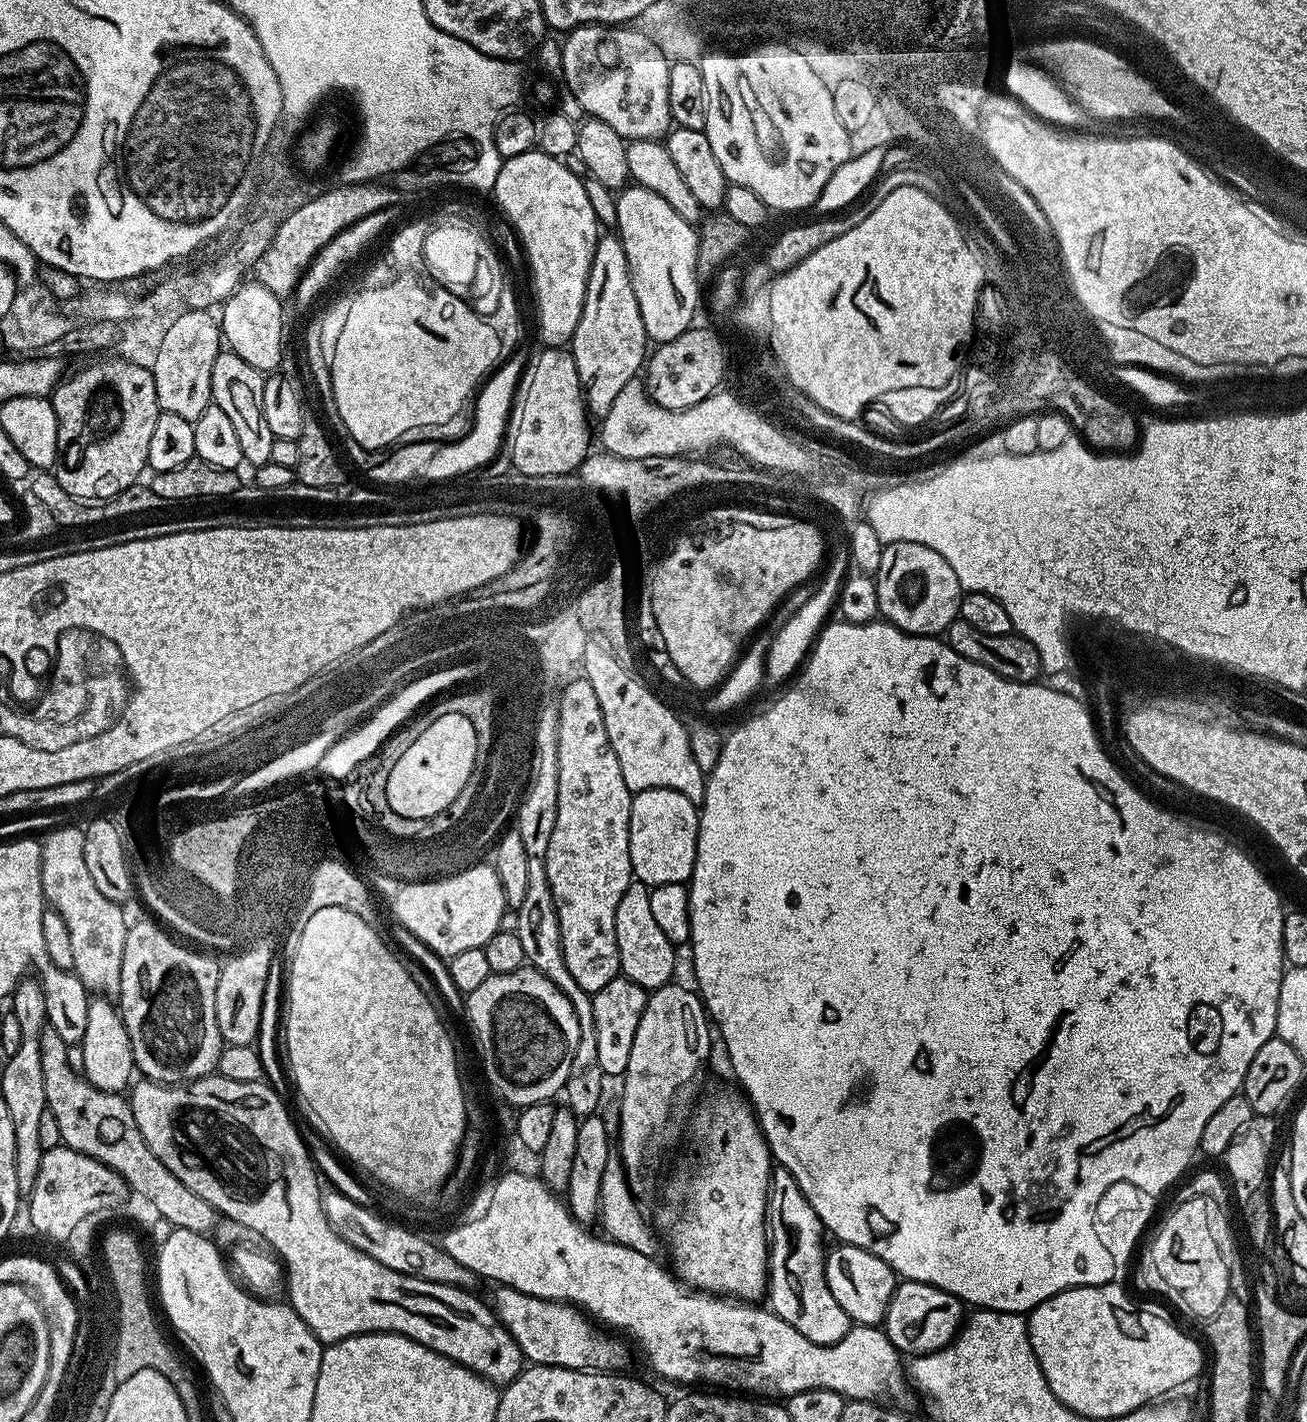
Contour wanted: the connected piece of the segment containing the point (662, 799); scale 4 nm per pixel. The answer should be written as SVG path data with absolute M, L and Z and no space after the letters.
M655 788L635 793L630 806L630 862L632 875L641 884L647 884L649 889L667 884L688 884L692 878L696 847L698 846L698 830L700 829L700 814L698 806L686 798L686 794L678 794L678 790Z

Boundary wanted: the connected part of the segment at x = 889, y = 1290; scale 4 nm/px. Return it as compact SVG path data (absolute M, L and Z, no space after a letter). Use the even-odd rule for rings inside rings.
M840 1244L836 1249L827 1253L826 1282L830 1286L830 1294L842 1310L846 1310L849 1321L853 1325L879 1325L888 1313L892 1295L898 1283L898 1277L892 1268L882 1258L870 1254L853 1244Z

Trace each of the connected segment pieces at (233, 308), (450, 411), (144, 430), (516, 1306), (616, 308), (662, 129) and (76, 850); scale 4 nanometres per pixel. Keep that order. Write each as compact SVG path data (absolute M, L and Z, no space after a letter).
M244 282L223 302L224 317L221 315L218 320L230 351L265 374L275 373L284 360L284 308L280 304L281 297L266 290L266 286Z
M400 274L396 277L398 277L397 280L390 281L389 279L383 282L377 292L364 294L357 291L359 299L351 307L351 315L346 317L346 326L339 335L338 346L331 364L332 377L335 380L333 397L336 399L338 414L341 415L344 423L343 431L356 432L356 440L364 440L364 444L384 444L384 440L392 440L392 436L400 436L400 432L404 432L404 428L412 428L412 424L425 424L428 429L432 430L436 428L436 424L444 424L447 420L454 419L459 414L460 407L467 402L468 395L470 395L470 400L481 381L497 367L502 356L498 334L487 325L485 317L479 316L475 309L471 308L460 296L450 294L450 290L441 288L435 282L423 284L419 280L420 276L416 274Z
M121 358L108 359L112 360L100 360L72 377L61 379L50 397L58 422L58 463L54 475L66 494L85 502L111 500L141 479L140 471L148 468L154 422L158 422L161 413L151 368L143 368Z
M497 1287L494 1313L508 1327L508 1333L522 1350L525 1361L533 1365L549 1364L555 1368L581 1370L620 1370L628 1352L620 1340L595 1328L581 1309L559 1300L539 1300L513 1288Z
M604 234L596 241L594 262L590 266L588 285L582 306L582 318L578 318L578 326L572 335L570 351L574 358L574 366L578 370L580 389L584 392L585 405L593 417L602 418L614 406L614 398L622 391L626 382L637 379L636 371L646 364L644 347L650 344L646 330L642 326L642 310L638 310L638 298L634 298L634 286L630 278L630 266L626 262L626 250L622 246L619 235Z
M582 24L579 28L571 29L562 40L561 69L572 91L569 92L571 99L576 100L591 119L606 122L606 126L611 126L626 142L660 140L667 137L673 127L668 89L669 67L662 51L634 26Z
M53 827L45 831L40 845L40 873L42 874L42 890L47 907L58 913L62 922L66 922L66 930L70 930L70 950L74 952L71 971L82 981L84 987L92 994L119 993L122 978L122 954L126 950L126 934L129 921L124 921L124 908L116 904L98 886L94 886L94 878L90 878L90 869L86 867L86 842L84 829Z

